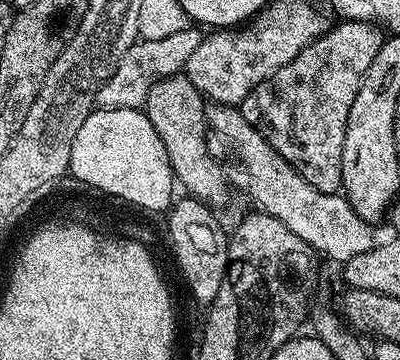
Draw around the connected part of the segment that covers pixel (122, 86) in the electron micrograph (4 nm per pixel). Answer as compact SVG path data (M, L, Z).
M188 26L181 30L181 34L173 34L169 38L160 40L140 39L117 62L117 70L97 90L95 108L137 108L142 109L147 102L147 95L152 86L165 76L174 76L182 73L187 67L189 54L197 50L197 46L202 42L204 33L198 27Z

